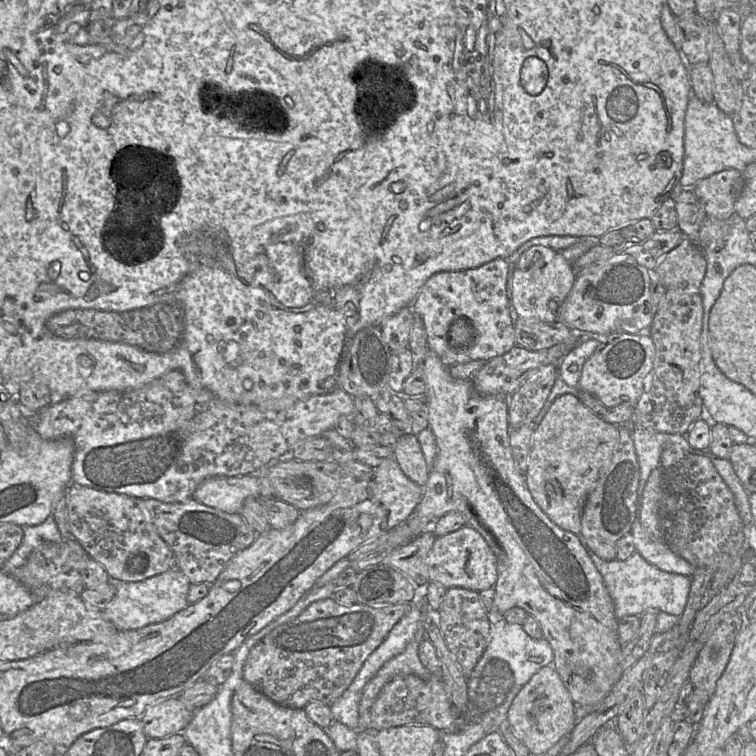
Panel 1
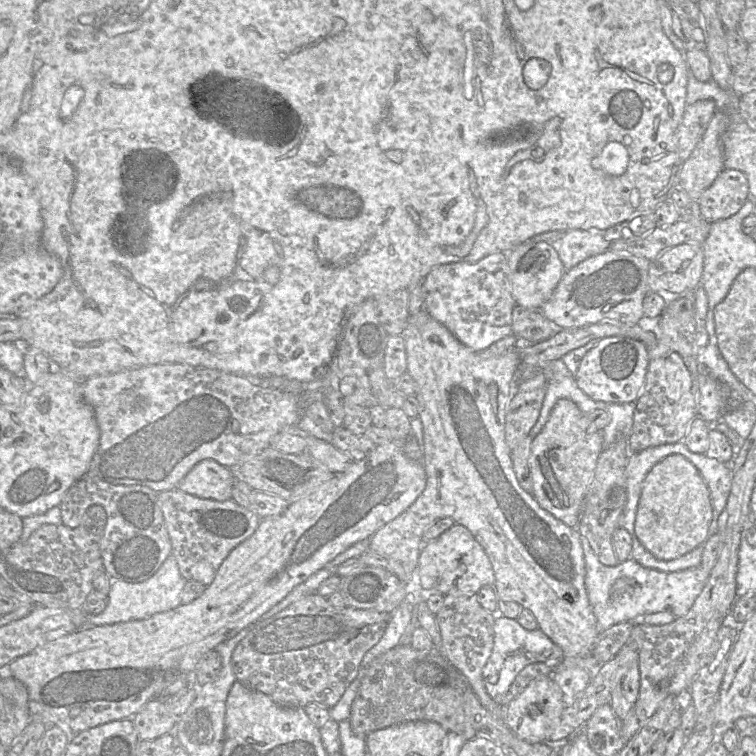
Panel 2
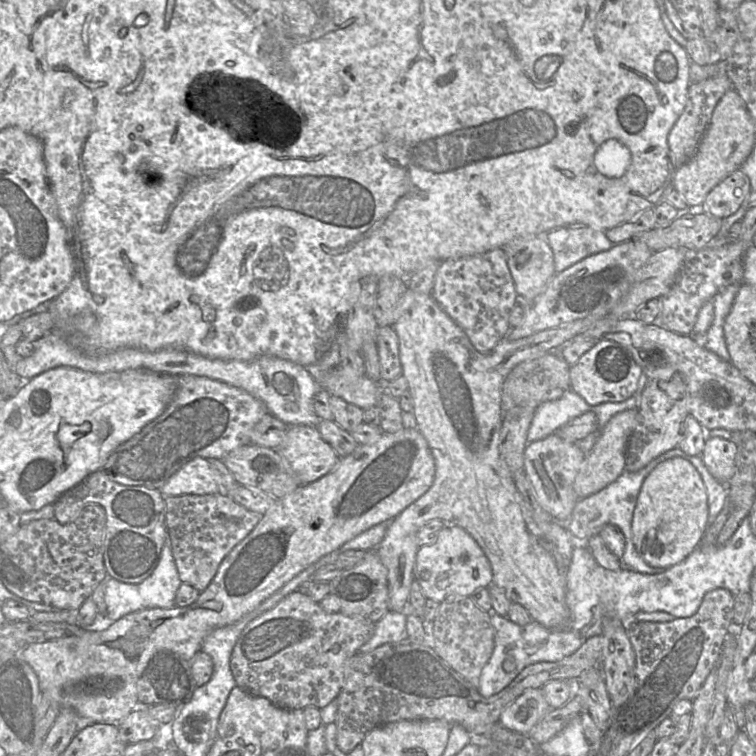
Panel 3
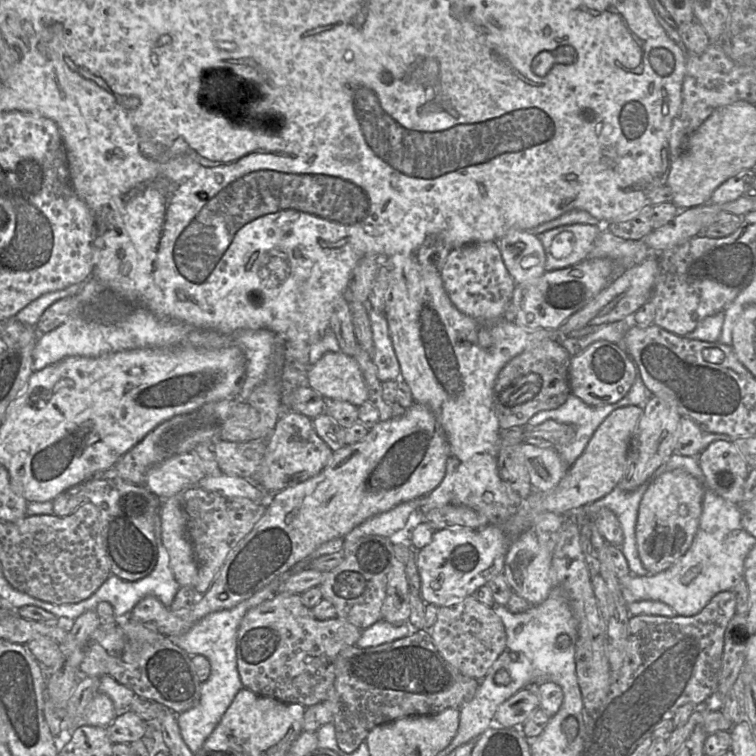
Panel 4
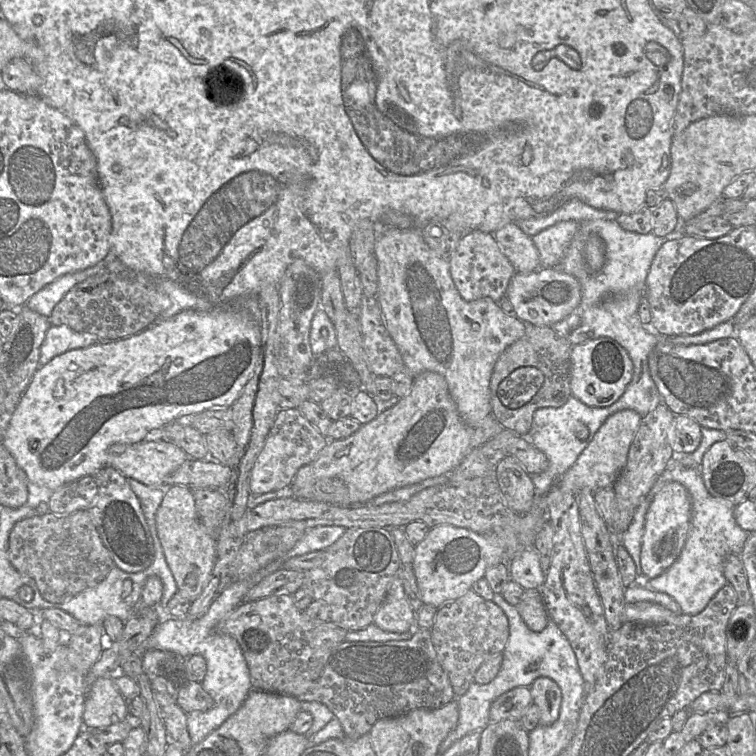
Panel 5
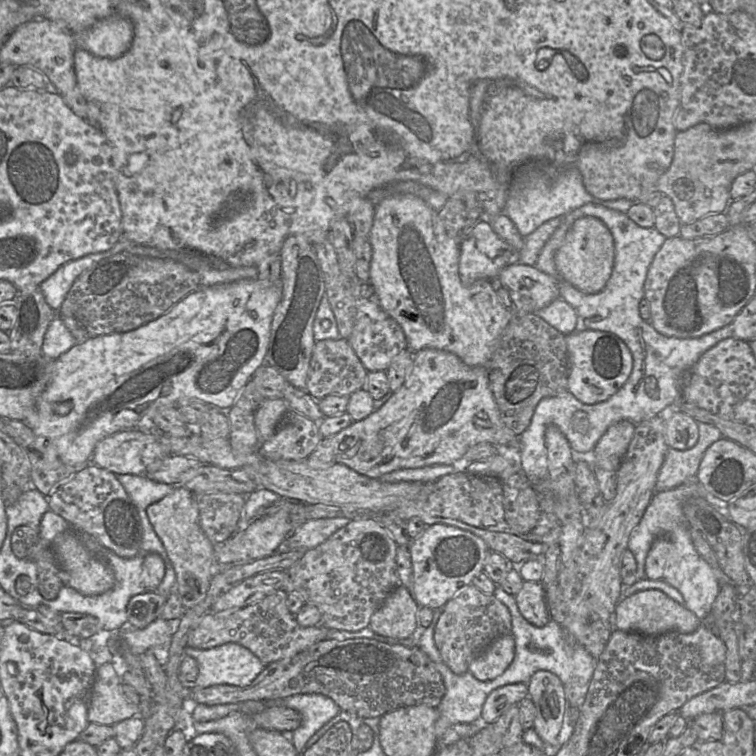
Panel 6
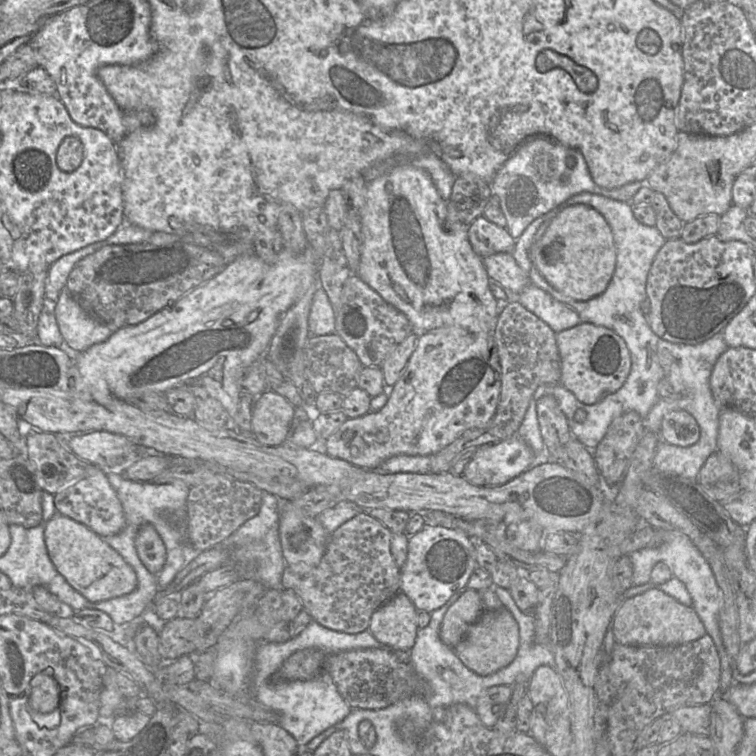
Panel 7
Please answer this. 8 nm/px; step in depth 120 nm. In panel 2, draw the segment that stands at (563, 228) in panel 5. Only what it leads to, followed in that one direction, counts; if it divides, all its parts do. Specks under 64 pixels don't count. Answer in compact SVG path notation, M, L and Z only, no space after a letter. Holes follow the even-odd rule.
M573 229L564 232L550 245L567 271L587 258L605 252L610 242L604 239L603 232Z

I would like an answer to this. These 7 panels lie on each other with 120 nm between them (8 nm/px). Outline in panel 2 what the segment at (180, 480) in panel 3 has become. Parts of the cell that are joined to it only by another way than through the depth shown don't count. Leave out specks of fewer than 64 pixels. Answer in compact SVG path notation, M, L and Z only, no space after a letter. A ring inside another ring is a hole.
M211 459L198 462L179 482L177 489L202 499L232 499L235 471Z

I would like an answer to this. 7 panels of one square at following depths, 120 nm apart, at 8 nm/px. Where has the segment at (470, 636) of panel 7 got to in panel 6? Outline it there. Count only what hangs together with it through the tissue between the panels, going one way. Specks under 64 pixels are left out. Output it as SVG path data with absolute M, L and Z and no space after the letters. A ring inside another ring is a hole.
M507 634L493 641L469 665L468 671L480 681L490 681L509 667L515 656L515 640Z

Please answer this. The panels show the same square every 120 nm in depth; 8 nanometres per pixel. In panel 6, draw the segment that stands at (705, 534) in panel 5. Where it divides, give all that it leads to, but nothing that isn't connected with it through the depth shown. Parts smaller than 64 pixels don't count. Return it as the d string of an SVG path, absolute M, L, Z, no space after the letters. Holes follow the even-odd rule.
M698 422L698 427L699 439L692 448L677 450L669 447L667 450L657 476L655 494L640 522L631 532L628 549L637 561L636 577L638 581L646 578L646 558L654 541L658 537L668 539L671 542L671 550L668 553L662 580L679 590L684 597L685 607L700 620L704 620L711 612L713 603L720 592L721 583L714 569L699 555L693 545L689 523L683 513L683 504L689 497L699 496L706 499L720 512L727 514L727 502L708 492L696 477L706 450L724 436L714 425Z

